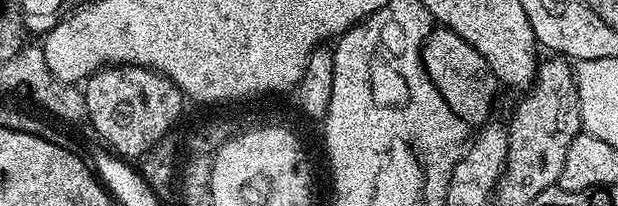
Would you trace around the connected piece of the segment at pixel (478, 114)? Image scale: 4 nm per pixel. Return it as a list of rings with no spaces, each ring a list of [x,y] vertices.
[[[443,26],[433,27],[432,32],[424,39],[424,68],[428,77],[434,82],[438,94],[446,98],[446,106],[462,122],[469,126],[483,126],[493,119],[492,107],[496,104],[496,88],[498,81],[496,76],[486,66],[486,58],[466,42],[466,38],[458,38],[454,30]]]

